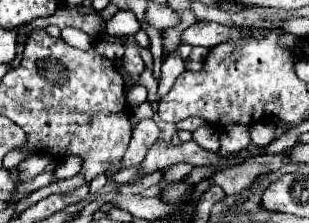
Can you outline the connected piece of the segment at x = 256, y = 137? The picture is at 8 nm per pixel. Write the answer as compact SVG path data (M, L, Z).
M253 123L249 127L249 133L251 133L251 141L255 145L269 145L273 135L275 135L275 127L273 125L263 125L263 123Z

